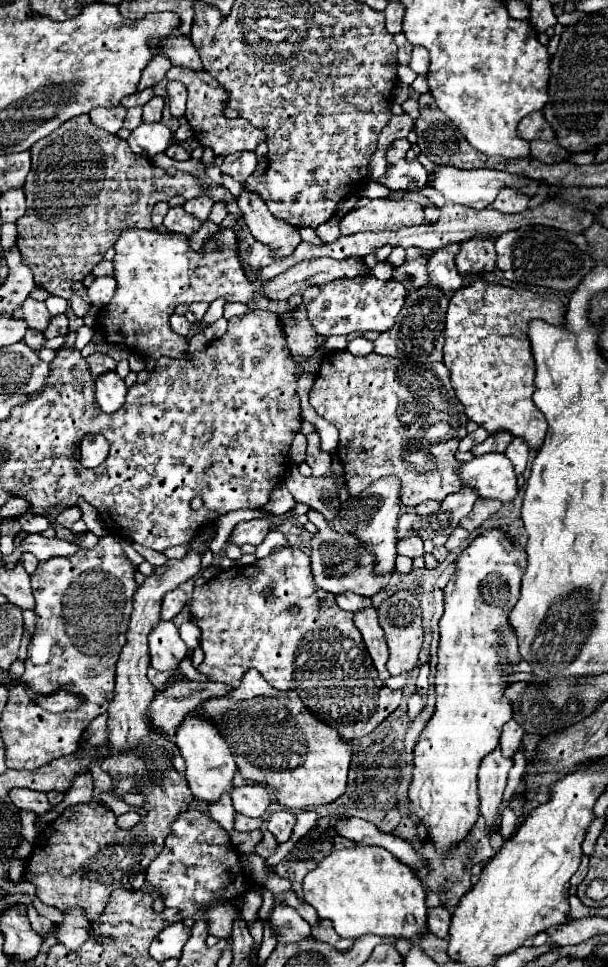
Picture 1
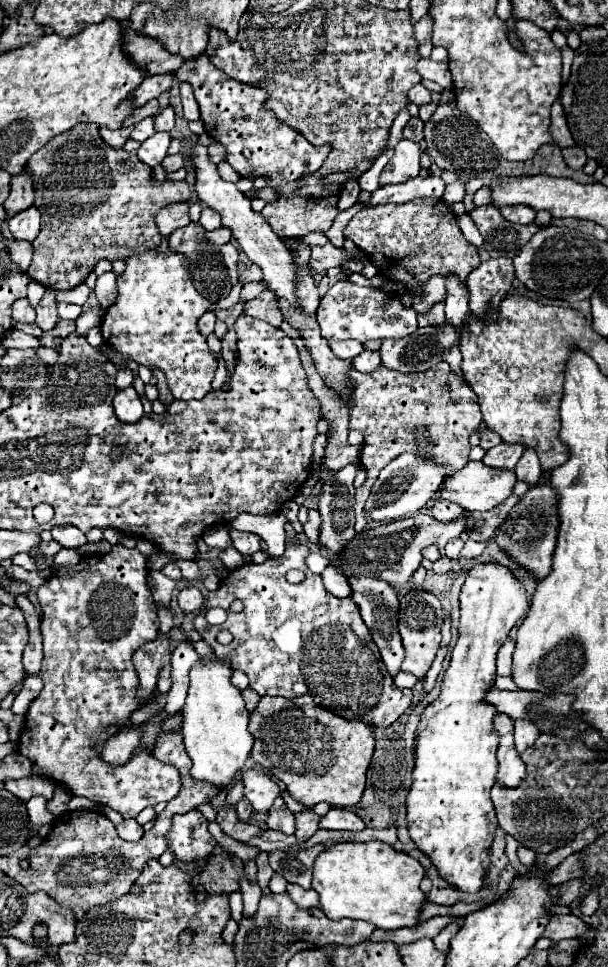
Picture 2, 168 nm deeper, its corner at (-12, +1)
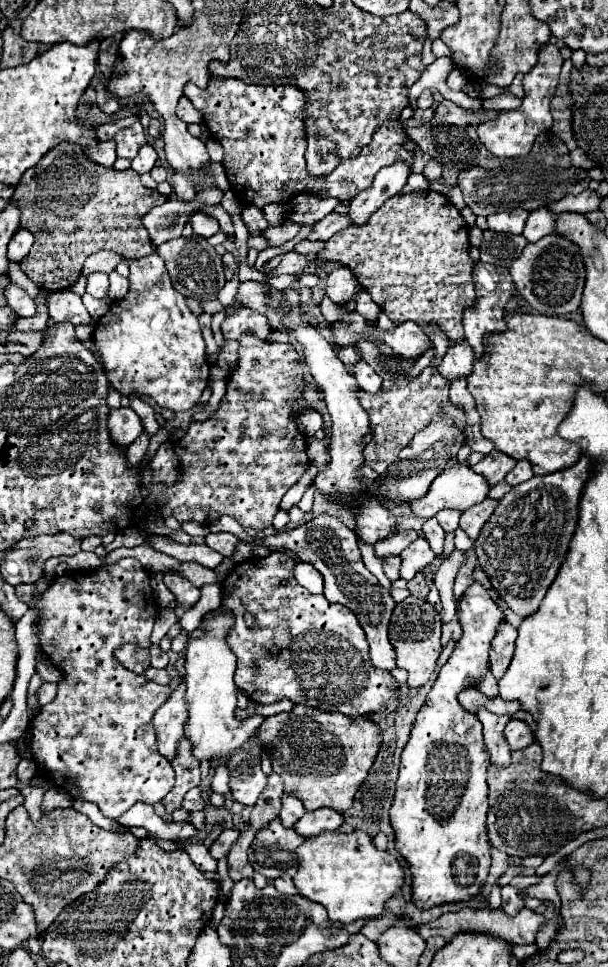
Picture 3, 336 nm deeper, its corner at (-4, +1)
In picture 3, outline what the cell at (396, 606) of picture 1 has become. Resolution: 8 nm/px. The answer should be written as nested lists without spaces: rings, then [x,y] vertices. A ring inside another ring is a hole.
[[[408,596],[404,602],[396,604],[392,618],[390,618],[390,644],[396,650],[396,666],[408,670],[406,684],[410,688],[424,686],[430,680],[430,676],[434,674],[436,660],[442,652],[440,634],[442,634],[440,614],[426,600],[420,600],[416,596]]]

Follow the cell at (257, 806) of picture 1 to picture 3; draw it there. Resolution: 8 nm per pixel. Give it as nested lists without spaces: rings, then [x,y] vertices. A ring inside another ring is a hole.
[[[238,750],[228,758],[226,766],[230,772],[232,798],[244,806],[254,806],[266,786],[266,774],[260,768],[260,760],[248,750]]]

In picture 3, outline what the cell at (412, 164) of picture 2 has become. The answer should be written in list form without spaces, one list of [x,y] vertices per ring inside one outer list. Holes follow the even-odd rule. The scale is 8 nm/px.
[[[396,160],[392,166],[382,168],[376,174],[372,186],[368,190],[362,190],[350,202],[350,210],[348,210],[350,224],[354,224],[354,226],[366,224],[370,220],[370,214],[374,214],[374,210],[378,210],[388,198],[400,194],[410,172],[412,172],[410,166],[404,164],[402,160]]]

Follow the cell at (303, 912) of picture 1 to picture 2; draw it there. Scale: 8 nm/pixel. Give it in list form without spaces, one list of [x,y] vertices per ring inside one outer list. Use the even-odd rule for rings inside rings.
[[[288,884],[286,892],[290,894],[290,898],[292,898],[292,902],[294,902],[296,906],[302,906],[302,910],[320,906],[320,902],[318,902],[318,894],[316,894],[314,890],[304,890],[304,888],[298,886],[298,884]]]

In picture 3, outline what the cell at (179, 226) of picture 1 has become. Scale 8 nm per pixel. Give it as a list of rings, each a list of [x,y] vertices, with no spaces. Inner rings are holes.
[[[180,236],[176,240],[170,240],[162,246],[158,246],[156,252],[166,262],[166,268],[168,268],[168,274],[170,274],[172,282],[174,282],[174,288],[180,294],[184,294],[184,298],[194,298],[198,302],[216,300],[218,290],[226,284],[222,260],[216,254],[216,250],[204,238],[198,238],[198,236],[184,238],[184,236]]]

